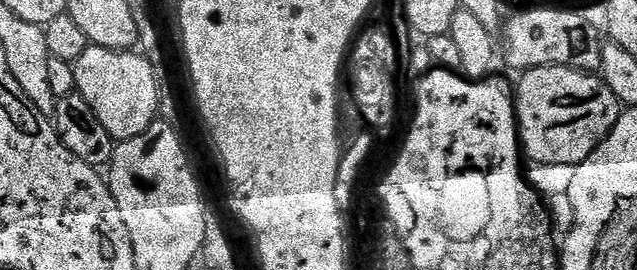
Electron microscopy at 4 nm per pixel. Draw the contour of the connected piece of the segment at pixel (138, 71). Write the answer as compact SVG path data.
M88 45L86 52L72 63L76 93L90 104L94 116L98 116L102 128L110 132L112 141L119 144L142 136L146 128L157 121L160 113L161 79L143 53L136 50L111 50L101 46Z

